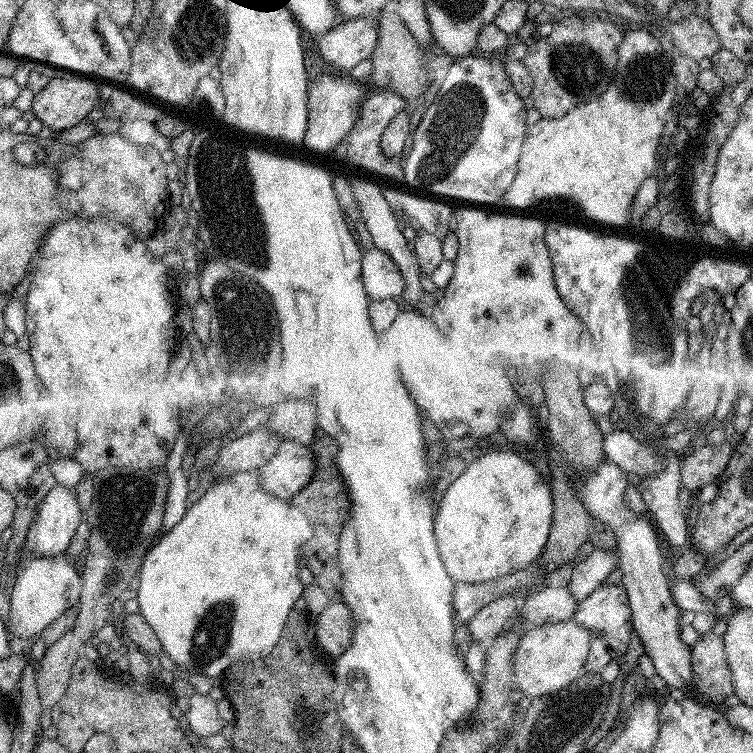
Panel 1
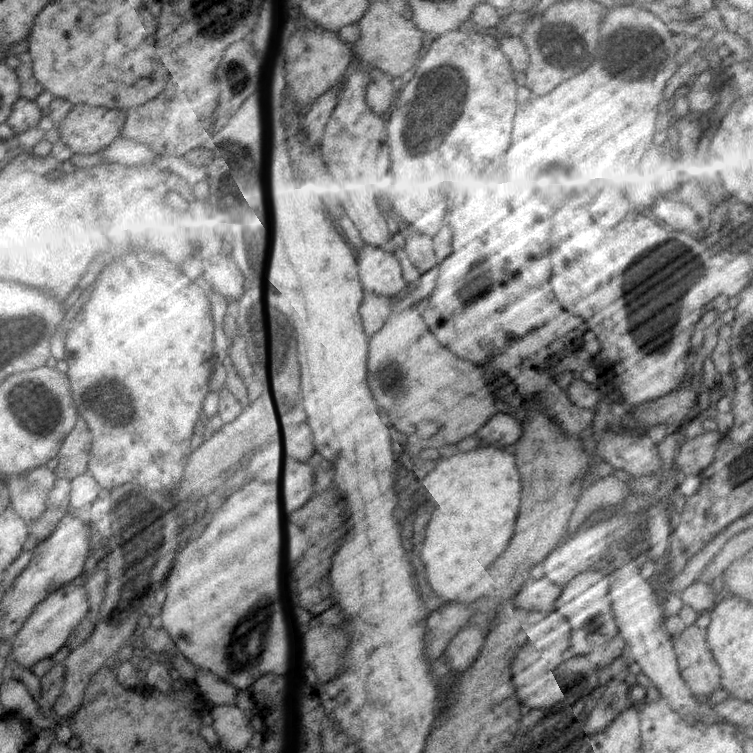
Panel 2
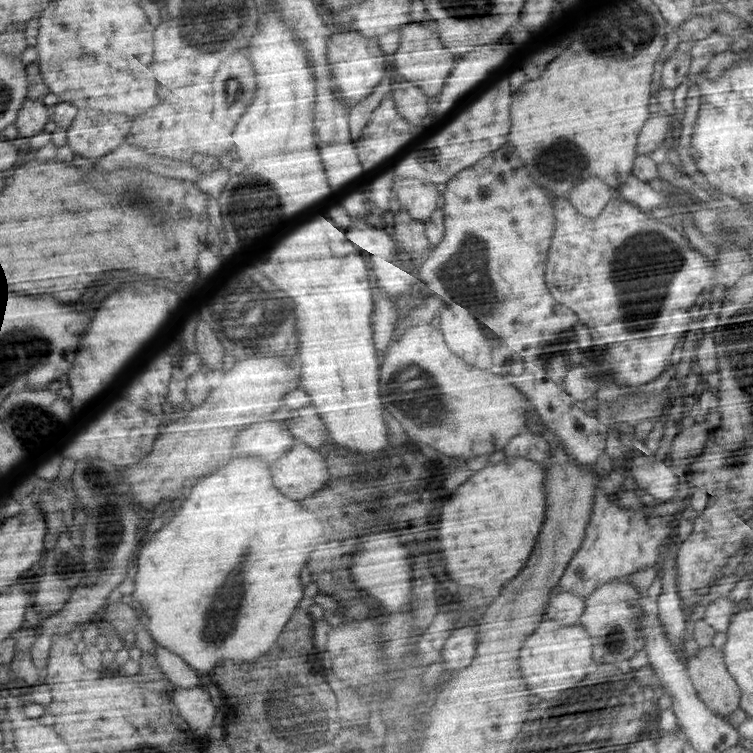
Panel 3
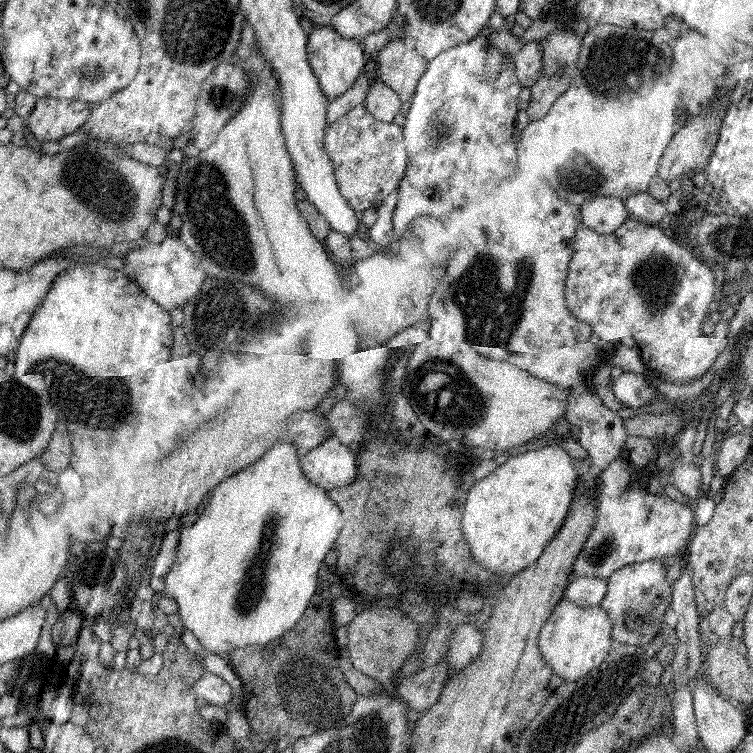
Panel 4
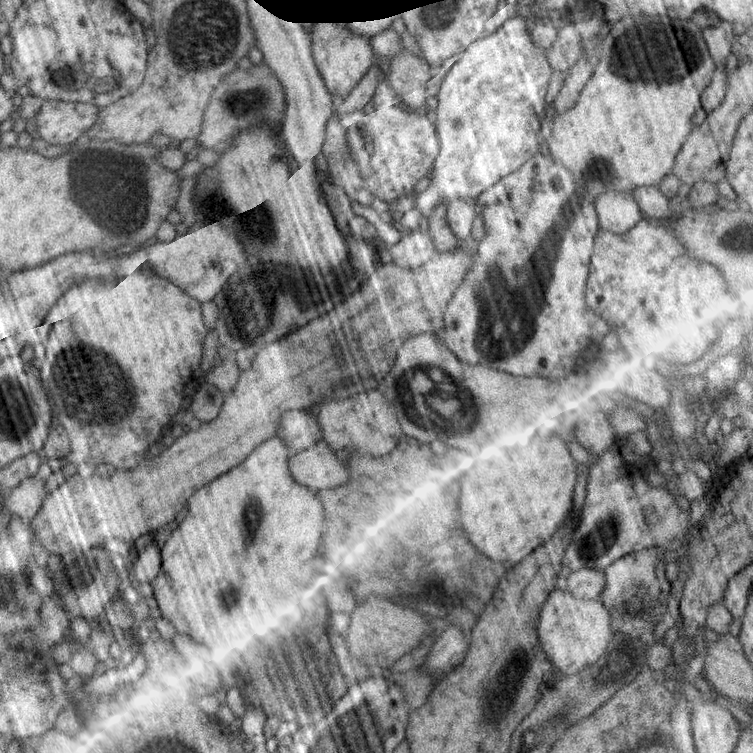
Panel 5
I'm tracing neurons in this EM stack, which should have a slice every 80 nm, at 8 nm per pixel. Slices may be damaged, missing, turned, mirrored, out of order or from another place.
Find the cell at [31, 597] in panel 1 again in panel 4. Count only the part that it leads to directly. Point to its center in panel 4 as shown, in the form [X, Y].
[15, 639]

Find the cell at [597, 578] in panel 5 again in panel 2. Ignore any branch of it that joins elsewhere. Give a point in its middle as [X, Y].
[537, 595]

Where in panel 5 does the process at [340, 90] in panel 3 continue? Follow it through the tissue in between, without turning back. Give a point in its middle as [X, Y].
[342, 57]

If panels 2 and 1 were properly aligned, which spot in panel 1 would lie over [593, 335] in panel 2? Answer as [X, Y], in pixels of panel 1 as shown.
[595, 337]

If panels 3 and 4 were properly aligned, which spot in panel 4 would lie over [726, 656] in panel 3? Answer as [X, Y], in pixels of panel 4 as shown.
[741, 642]

